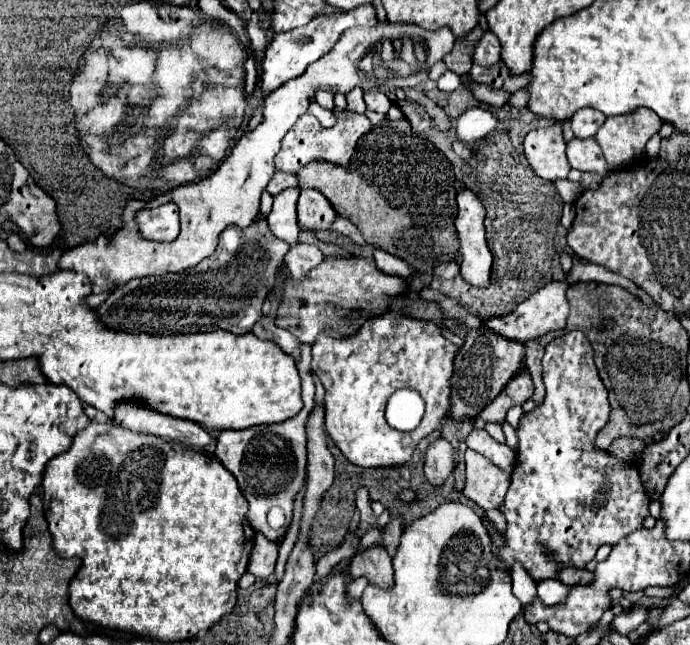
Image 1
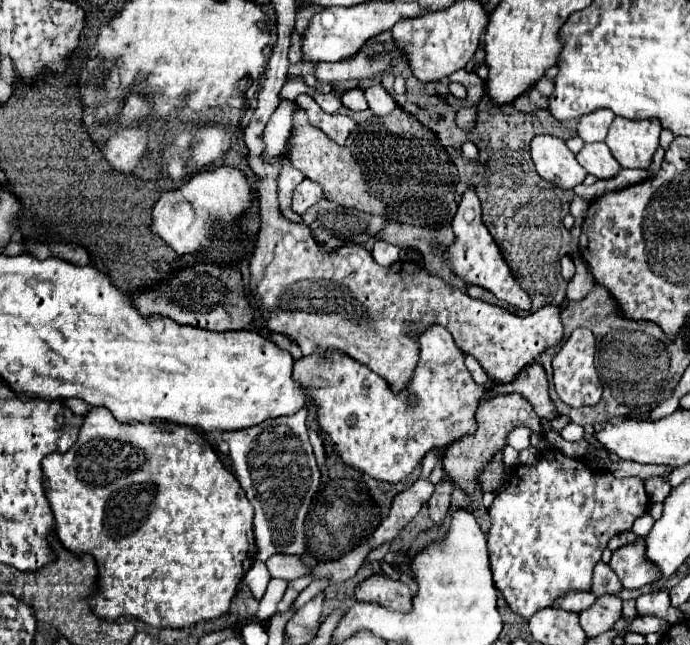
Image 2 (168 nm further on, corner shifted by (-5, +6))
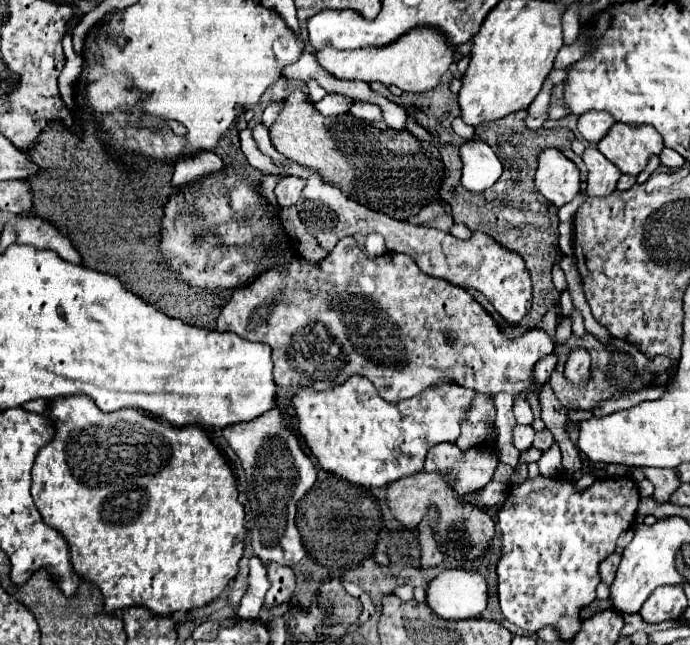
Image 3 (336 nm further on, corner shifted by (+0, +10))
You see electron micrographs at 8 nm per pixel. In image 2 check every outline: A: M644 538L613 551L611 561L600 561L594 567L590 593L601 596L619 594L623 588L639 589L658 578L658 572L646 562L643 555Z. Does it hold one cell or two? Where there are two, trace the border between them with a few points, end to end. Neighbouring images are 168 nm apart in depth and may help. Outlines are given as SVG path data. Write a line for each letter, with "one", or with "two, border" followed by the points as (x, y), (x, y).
A: two, border (607, 564), (616, 575), (623, 587)

